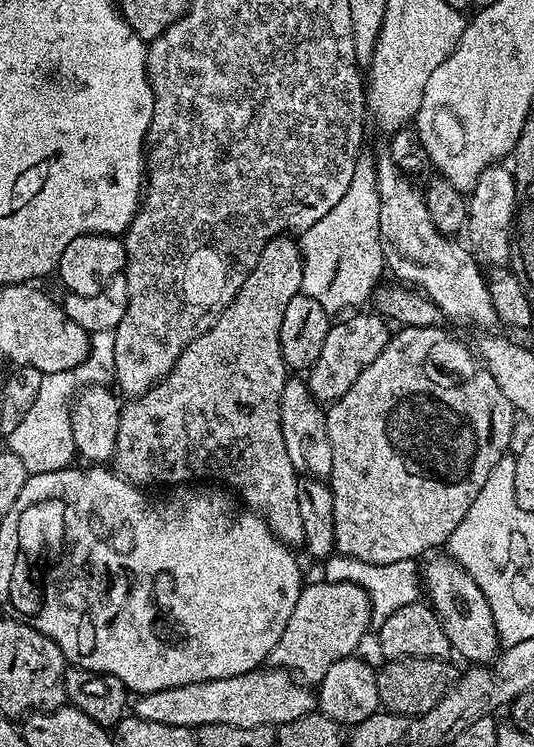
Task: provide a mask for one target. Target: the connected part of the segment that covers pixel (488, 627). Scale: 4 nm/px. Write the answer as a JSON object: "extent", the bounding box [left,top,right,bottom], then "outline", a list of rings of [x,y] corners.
{"extent":[422,556,502,665],"outline":[[[435,556],[428,558],[433,560],[425,559],[422,564],[422,584],[426,589],[427,603],[438,614],[442,630],[446,630],[446,638],[450,638],[457,653],[460,651],[466,659],[472,660],[468,662],[473,665],[491,665],[497,659],[502,645],[494,626],[494,614],[490,614],[490,602],[486,602],[486,594],[478,590],[478,582],[474,582],[474,578],[470,578],[464,567],[451,556]]]}

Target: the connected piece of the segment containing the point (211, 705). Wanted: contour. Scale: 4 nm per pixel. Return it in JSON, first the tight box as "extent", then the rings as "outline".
{"extent":[134,666,317,730],"outline":[[[264,666],[255,672],[247,672],[234,678],[194,682],[190,686],[154,690],[137,695],[134,700],[134,715],[146,718],[148,722],[162,722],[166,726],[186,726],[193,730],[211,724],[279,726],[317,711],[317,697],[308,692],[311,691],[297,683],[284,669]]]}

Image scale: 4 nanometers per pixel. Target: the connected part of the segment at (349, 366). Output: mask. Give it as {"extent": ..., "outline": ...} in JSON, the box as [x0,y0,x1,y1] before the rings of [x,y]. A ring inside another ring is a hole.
{"extent":[306,311,390,406],"outline":[[[357,311],[355,314],[345,315],[343,318],[331,325],[326,334],[326,342],[322,342],[322,350],[318,352],[318,358],[312,367],[307,369],[306,383],[310,394],[321,405],[327,406],[332,401],[342,398],[354,382],[358,382],[358,374],[382,354],[382,350],[388,345],[390,339],[389,321],[379,314],[371,316],[368,312]],[[356,315],[357,316],[352,316]]]}

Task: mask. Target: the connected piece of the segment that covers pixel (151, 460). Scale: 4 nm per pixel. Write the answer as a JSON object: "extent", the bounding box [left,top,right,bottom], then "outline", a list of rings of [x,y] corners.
{"extent":[111,234,303,546],"outline":[[[288,234],[275,236],[262,250],[262,254],[258,258],[254,270],[250,270],[246,282],[242,282],[242,286],[238,290],[235,298],[230,302],[230,306],[226,306],[226,310],[222,310],[218,322],[214,322],[214,326],[210,326],[210,330],[206,330],[206,334],[194,338],[194,342],[190,342],[190,346],[186,346],[186,350],[182,350],[178,362],[174,362],[171,370],[169,370],[149,392],[129,399],[127,401],[128,404],[125,403],[123,407],[121,407],[117,446],[111,459],[115,471],[119,472],[125,480],[137,486],[148,486],[144,484],[152,484],[155,480],[180,480],[176,482],[188,482],[191,481],[188,479],[191,478],[192,472],[196,476],[221,476],[221,478],[225,480],[223,483],[227,485],[247,507],[251,508],[253,512],[259,514],[261,518],[266,521],[268,529],[273,532],[282,543],[289,546],[303,545],[302,517],[298,510],[298,474],[290,462],[290,454],[286,454],[286,442],[282,442],[282,422],[280,421],[280,391],[284,389],[284,384],[290,379],[290,369],[288,365],[284,363],[282,346],[280,345],[282,314],[286,314],[286,305],[289,304],[290,298],[301,295],[301,286],[302,254],[300,253],[299,243]]]}

